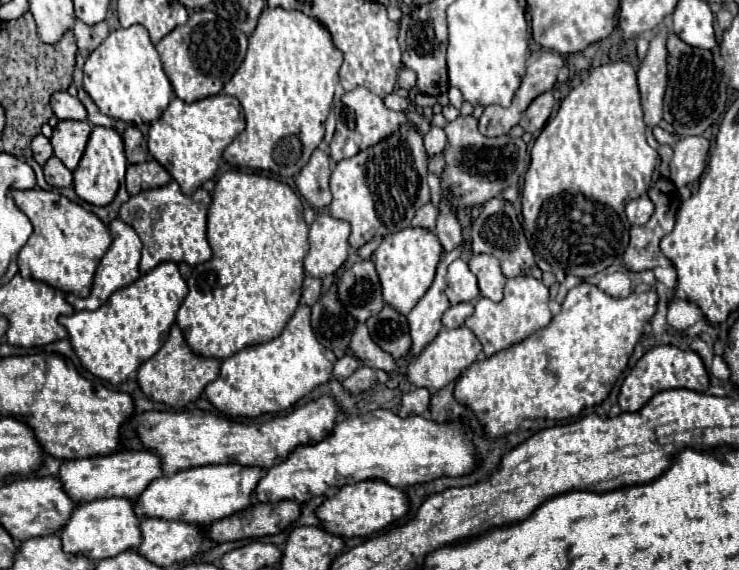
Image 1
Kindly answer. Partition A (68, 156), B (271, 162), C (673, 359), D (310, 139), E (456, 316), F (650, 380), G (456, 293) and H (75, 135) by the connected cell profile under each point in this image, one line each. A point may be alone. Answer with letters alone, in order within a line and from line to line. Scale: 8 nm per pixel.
A H
B D
C F
E
G

